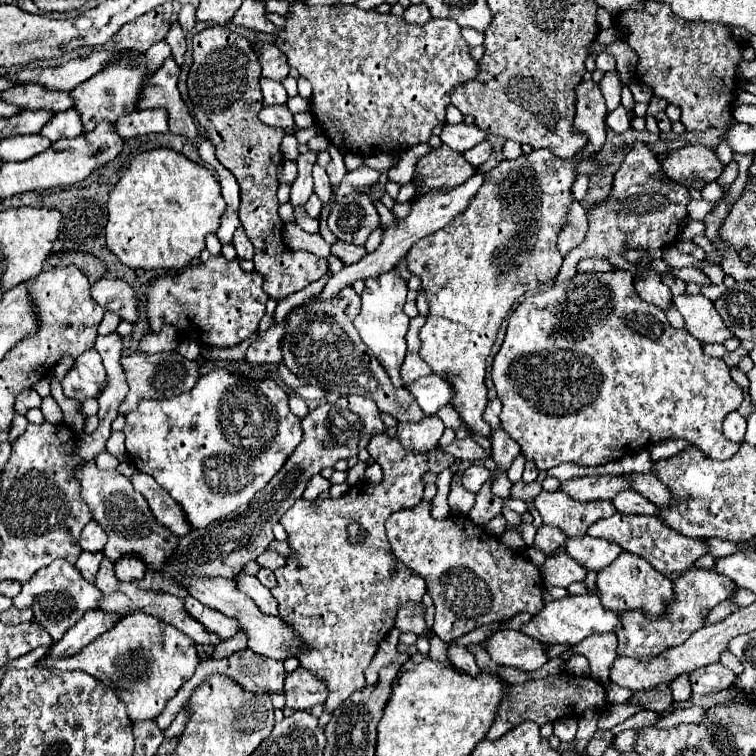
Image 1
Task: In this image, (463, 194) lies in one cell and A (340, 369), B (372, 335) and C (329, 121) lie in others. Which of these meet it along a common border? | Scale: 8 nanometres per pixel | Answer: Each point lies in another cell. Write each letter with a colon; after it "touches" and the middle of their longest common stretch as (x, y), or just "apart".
A: touches (333, 297)
B: touches (380, 274)
C: apart

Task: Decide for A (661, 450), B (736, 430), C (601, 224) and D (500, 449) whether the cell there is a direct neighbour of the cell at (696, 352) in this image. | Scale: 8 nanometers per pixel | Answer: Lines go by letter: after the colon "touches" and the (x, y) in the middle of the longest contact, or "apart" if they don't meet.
A: touches (669, 439)
B: touches (723, 431)
C: touches (566, 280)
D: touches (513, 440)

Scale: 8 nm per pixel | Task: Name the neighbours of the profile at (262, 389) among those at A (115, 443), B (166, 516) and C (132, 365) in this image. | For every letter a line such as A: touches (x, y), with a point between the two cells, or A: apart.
A: touches (124, 444)
B: touches (169, 494)
C: touches (163, 397)

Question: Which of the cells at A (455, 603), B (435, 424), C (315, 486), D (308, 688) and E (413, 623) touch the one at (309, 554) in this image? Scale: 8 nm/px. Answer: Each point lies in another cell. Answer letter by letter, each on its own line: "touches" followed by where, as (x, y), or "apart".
A: touches (391, 547)
B: touches (408, 451)
C: touches (308, 500)
D: touches (320, 677)
E: touches (401, 606)

